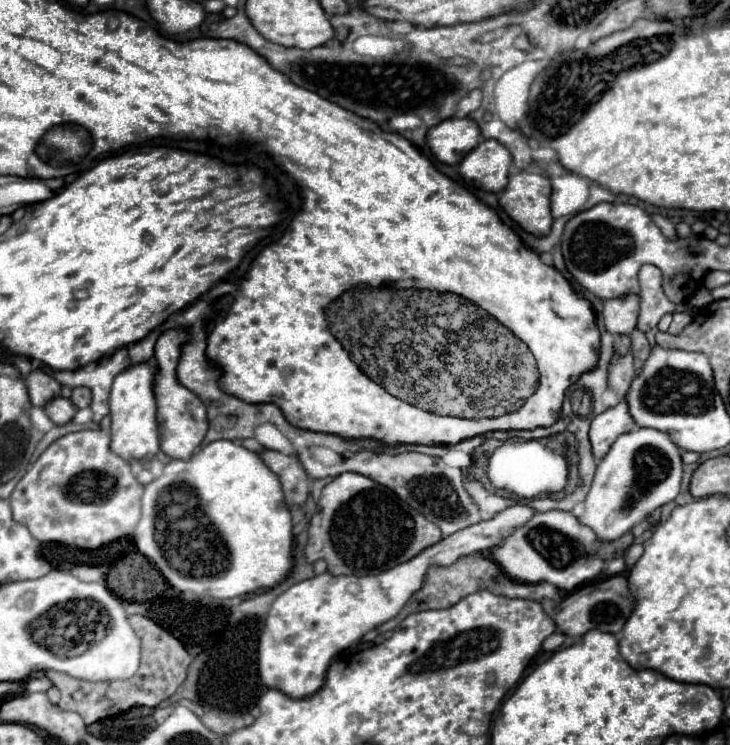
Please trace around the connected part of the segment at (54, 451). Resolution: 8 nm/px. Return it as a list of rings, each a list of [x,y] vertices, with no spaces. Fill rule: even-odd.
[[[81,430],[55,440],[31,464],[31,468],[17,482],[13,494],[9,496],[15,522],[25,524],[39,542],[59,542],[85,550],[95,550],[117,538],[133,536],[135,526],[141,518],[143,486],[131,474],[129,464],[109,450],[109,442],[111,436],[105,430]]]

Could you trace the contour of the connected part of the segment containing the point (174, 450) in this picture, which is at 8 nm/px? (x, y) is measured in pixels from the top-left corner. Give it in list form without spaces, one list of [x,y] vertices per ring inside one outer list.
[[[175,328],[175,330],[163,332],[155,344],[155,368],[157,370],[155,370],[153,392],[155,392],[155,400],[157,400],[159,442],[161,442],[161,450],[169,458],[177,458],[177,460],[191,458],[207,434],[205,404],[177,380],[177,372],[175,372],[179,354],[181,354],[181,344],[185,340],[187,340],[187,332],[183,328]]]

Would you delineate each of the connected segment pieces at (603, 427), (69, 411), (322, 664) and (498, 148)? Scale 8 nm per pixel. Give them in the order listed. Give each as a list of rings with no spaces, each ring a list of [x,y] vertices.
[[[621,402],[615,408],[609,408],[603,414],[595,416],[591,420],[591,428],[589,428],[593,458],[599,462],[611,450],[617,436],[631,432],[635,428],[637,428],[637,424],[633,422],[633,418],[629,418],[627,402]]]
[[[55,398],[55,400],[51,400],[51,402],[45,406],[45,414],[47,414],[47,416],[53,420],[53,424],[57,424],[57,426],[63,426],[63,424],[71,422],[73,416],[75,416],[75,412],[77,412],[77,408],[75,408],[73,402],[67,400],[67,398]]]
[[[513,504],[497,512],[491,520],[467,526],[419,556],[377,576],[331,576],[329,572],[303,580],[285,590],[271,606],[265,628],[259,638],[259,678],[267,688],[285,692],[291,698],[315,694],[325,680],[325,672],[341,650],[359,642],[363,634],[397,616],[405,602],[423,586],[429,566],[449,566],[465,554],[485,552],[511,536],[519,526],[525,526],[535,516],[535,510],[525,504]]]
[[[485,140],[459,164],[463,180],[487,192],[501,192],[507,186],[511,166],[509,150],[497,140]]]

